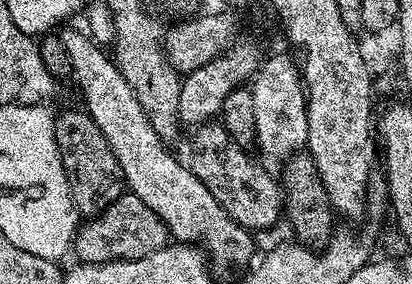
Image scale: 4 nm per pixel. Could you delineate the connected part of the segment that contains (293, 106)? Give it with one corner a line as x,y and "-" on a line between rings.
271,56
262,61
261,67
250,85
255,115
255,139
257,148
267,156
290,158
307,142
307,94
298,63
287,56

